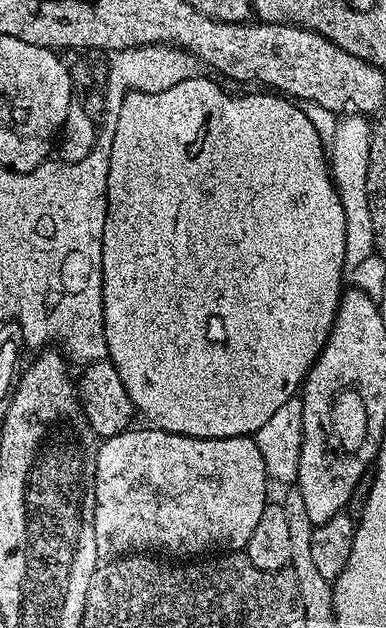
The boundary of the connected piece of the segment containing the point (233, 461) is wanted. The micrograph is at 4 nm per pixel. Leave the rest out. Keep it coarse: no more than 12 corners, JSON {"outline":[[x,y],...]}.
{"outline":[[129,427],[96,449],[98,557],[239,553],[252,436]]}

